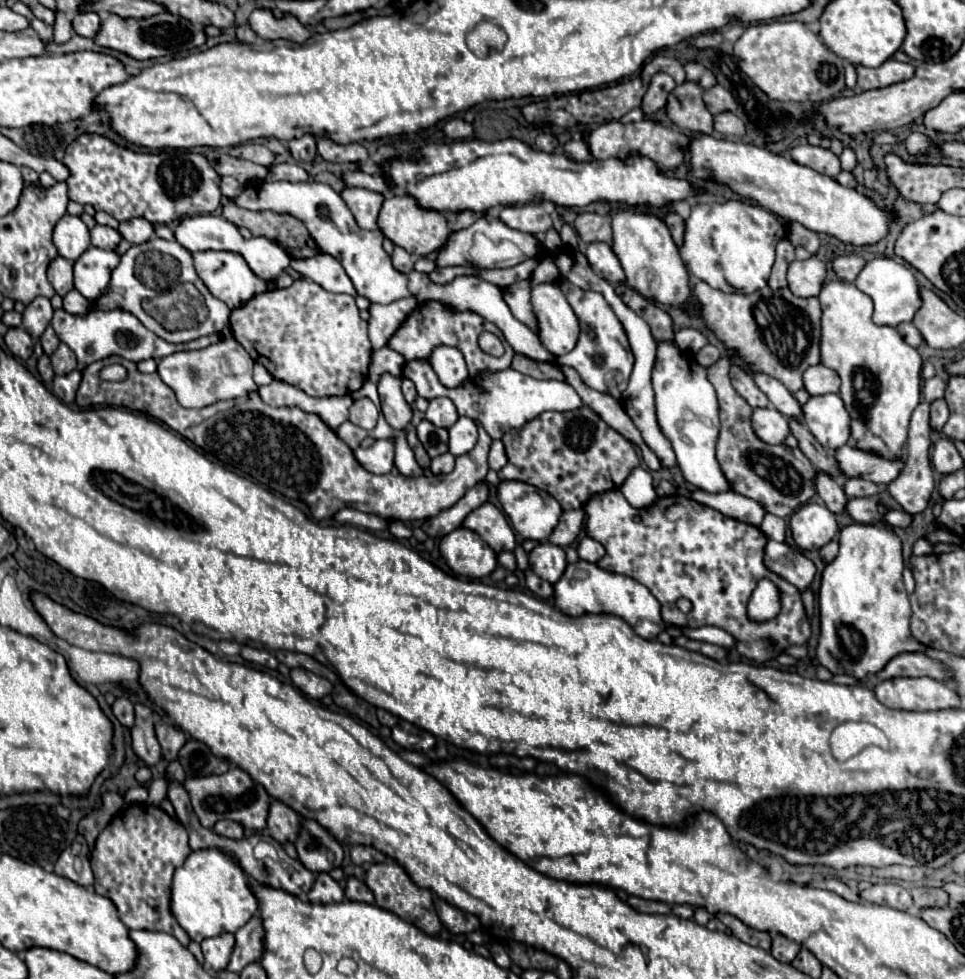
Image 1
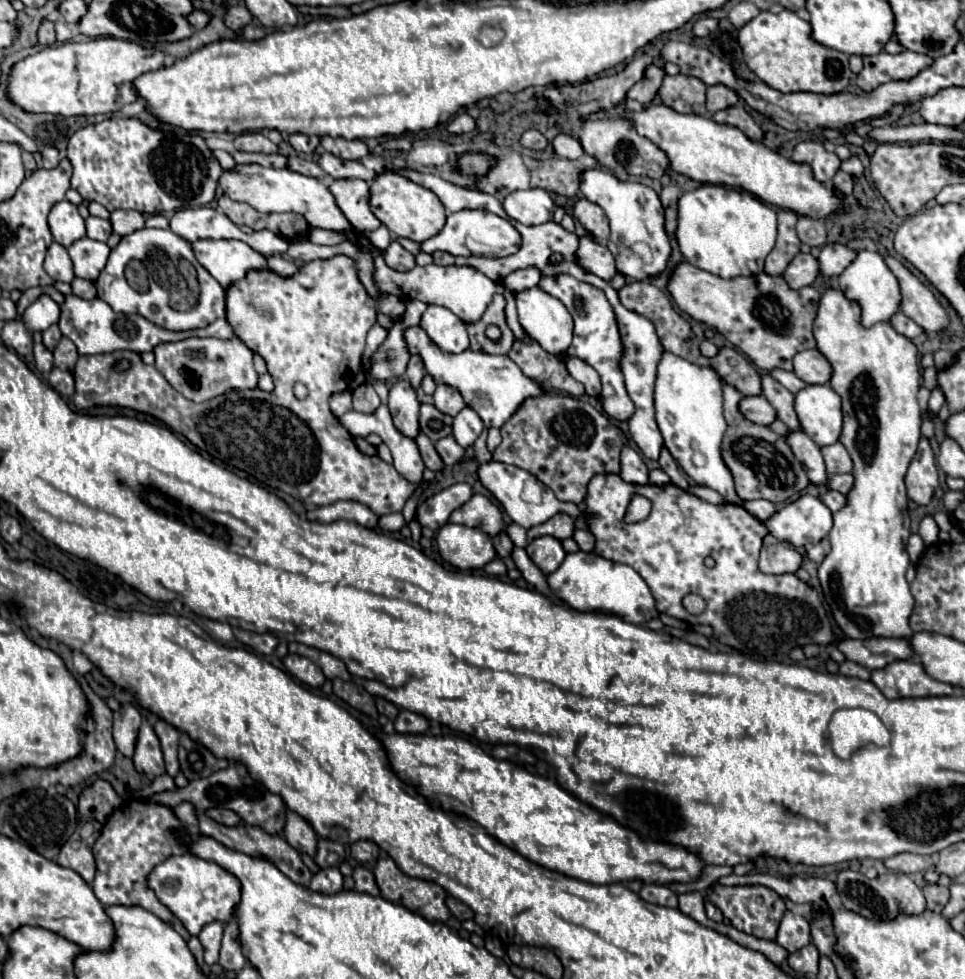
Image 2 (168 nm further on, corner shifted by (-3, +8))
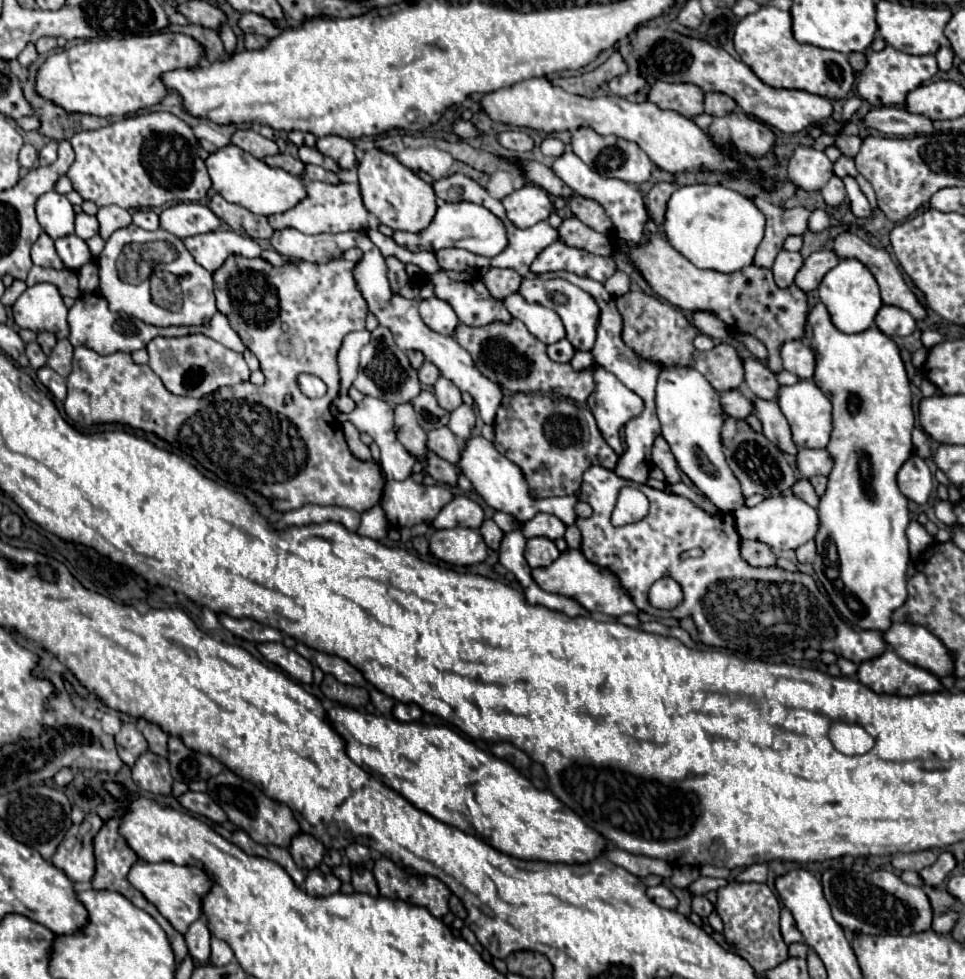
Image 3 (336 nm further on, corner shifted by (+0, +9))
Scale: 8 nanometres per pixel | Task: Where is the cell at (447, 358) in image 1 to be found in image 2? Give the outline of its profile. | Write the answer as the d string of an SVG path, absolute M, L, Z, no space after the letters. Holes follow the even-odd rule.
M428 305L422 315L420 327L430 335L430 339L448 353L460 353L470 347L466 325L450 309L440 305Z

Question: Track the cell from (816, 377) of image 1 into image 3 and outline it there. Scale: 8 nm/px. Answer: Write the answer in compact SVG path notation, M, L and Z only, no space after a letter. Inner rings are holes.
M801 340L785 342L781 348L781 358L783 358L783 368L789 370L791 374L799 376L801 380L813 378L815 354L805 342L801 342Z

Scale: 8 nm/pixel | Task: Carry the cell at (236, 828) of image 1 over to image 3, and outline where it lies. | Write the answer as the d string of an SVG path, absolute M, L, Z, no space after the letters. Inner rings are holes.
M185 792L185 794L181 794L179 798L177 798L177 802L185 808L185 810L189 810L189 812L193 812L193 814L199 814L199 816L205 816L205 818L209 818L211 822L225 822L227 820L227 814L207 796L207 794L203 794L203 792Z

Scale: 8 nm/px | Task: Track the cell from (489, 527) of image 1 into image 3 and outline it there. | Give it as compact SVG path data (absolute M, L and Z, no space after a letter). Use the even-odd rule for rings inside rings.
M457 496L453 498L433 520L433 528L455 528L455 526L465 526L465 528L481 528L485 522L485 512L483 508L473 502L467 496Z

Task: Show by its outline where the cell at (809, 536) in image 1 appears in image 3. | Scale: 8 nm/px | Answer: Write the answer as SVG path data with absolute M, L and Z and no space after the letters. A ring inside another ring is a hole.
M781 494L775 498L765 498L761 504L747 508L741 506L733 512L735 516L735 526L741 538L747 540L759 540L769 544L773 550L789 550L789 548L799 548L801 544L813 540L819 530L819 518L817 510L797 498L795 494Z

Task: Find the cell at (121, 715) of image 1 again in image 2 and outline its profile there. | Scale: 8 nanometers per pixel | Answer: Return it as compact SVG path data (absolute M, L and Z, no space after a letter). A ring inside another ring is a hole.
M122 705L114 713L114 741L116 741L118 751L124 757L134 755L140 721L142 721L142 717L134 705Z

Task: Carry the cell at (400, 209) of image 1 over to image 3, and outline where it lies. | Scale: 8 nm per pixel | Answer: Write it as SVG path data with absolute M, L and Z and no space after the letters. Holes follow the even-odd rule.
M381 150L365 152L363 160L359 162L359 186L365 208L377 216L381 224L393 230L419 234L425 230L425 226L429 226L429 222L433 222L433 214L437 212L433 186L423 182L413 170L405 168L391 154L385 154Z

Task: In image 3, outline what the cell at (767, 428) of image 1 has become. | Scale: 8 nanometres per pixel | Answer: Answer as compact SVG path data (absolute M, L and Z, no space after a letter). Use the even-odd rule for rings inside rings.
M729 390L721 394L721 408L727 416L743 420L753 414L753 398L745 396L739 390Z

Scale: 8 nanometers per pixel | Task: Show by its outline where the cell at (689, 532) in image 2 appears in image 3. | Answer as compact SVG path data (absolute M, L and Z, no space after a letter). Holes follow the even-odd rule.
M591 466L583 474L579 500L585 500L593 508L589 518L577 518L577 528L583 536L581 552L585 558L609 568L631 594L637 608L649 614L655 614L655 608L647 600L647 586L665 576L677 580L683 590L683 602L669 610L669 616L677 620L691 616L701 642L707 646L727 648L741 658L753 660L787 654L795 648L815 648L829 650L855 664L873 660L887 650L881 632L857 632L849 628L835 614L833 604L819 592L809 574L787 572L779 566L749 566L741 558L741 536L737 534L731 512L707 514L683 496L629 482L601 466ZM623 486L645 492L651 508L643 520L617 528L611 524L611 512Z

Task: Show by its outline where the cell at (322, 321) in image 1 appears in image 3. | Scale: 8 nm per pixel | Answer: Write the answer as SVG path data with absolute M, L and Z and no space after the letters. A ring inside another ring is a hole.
M351 248L325 264L299 260L287 262L277 268L261 258L247 260L243 256L229 256L225 264L213 272L217 308L221 314L227 316L231 328L239 334L241 342L259 358L261 372L265 374L263 386L243 382L237 386L221 388L199 400L175 396L163 386L161 378L149 366L135 364L131 360L131 354L115 352L109 356L101 356L81 346L75 348L73 370L67 376L65 414L81 426L121 422L145 432L153 432L177 450L193 456L201 466L215 472L223 482L249 486L261 492L281 512L289 512L305 504L345 506L357 512L367 512L369 508L381 504L385 476L381 474L379 462L363 462L349 452L343 438L343 428L329 412L331 400L339 392L337 354L341 342L345 334L349 334L349 330L365 330L365 316L369 312L363 294L357 290L357 280L353 278L353 270L357 262L361 262L361 258L361 250ZM299 374L315 374L317 378L321 378L327 384L327 394L315 400L307 398L299 390ZM287 394L293 396L291 404L283 404L283 398Z

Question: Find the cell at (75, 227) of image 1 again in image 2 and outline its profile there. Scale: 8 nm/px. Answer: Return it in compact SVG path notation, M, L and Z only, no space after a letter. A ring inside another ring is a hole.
M58 201L48 215L48 225L52 231L52 237L56 243L70 247L74 241L82 239L86 235L84 219L78 213L78 207L70 201Z

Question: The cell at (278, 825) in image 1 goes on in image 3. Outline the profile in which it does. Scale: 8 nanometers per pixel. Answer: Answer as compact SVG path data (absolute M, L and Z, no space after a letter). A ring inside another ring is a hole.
M299 832L297 836L293 836L289 852L293 854L293 860L297 862L299 868L311 870L321 864L323 854L325 854L325 846L317 838L313 838L311 834Z

